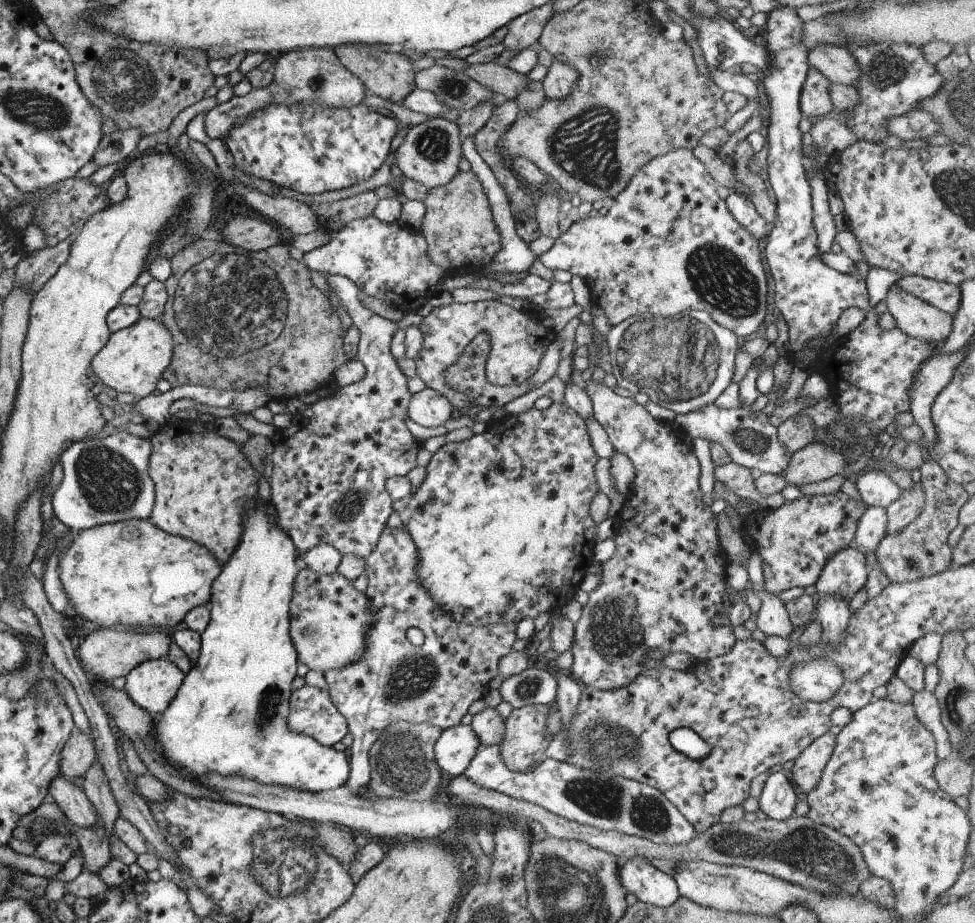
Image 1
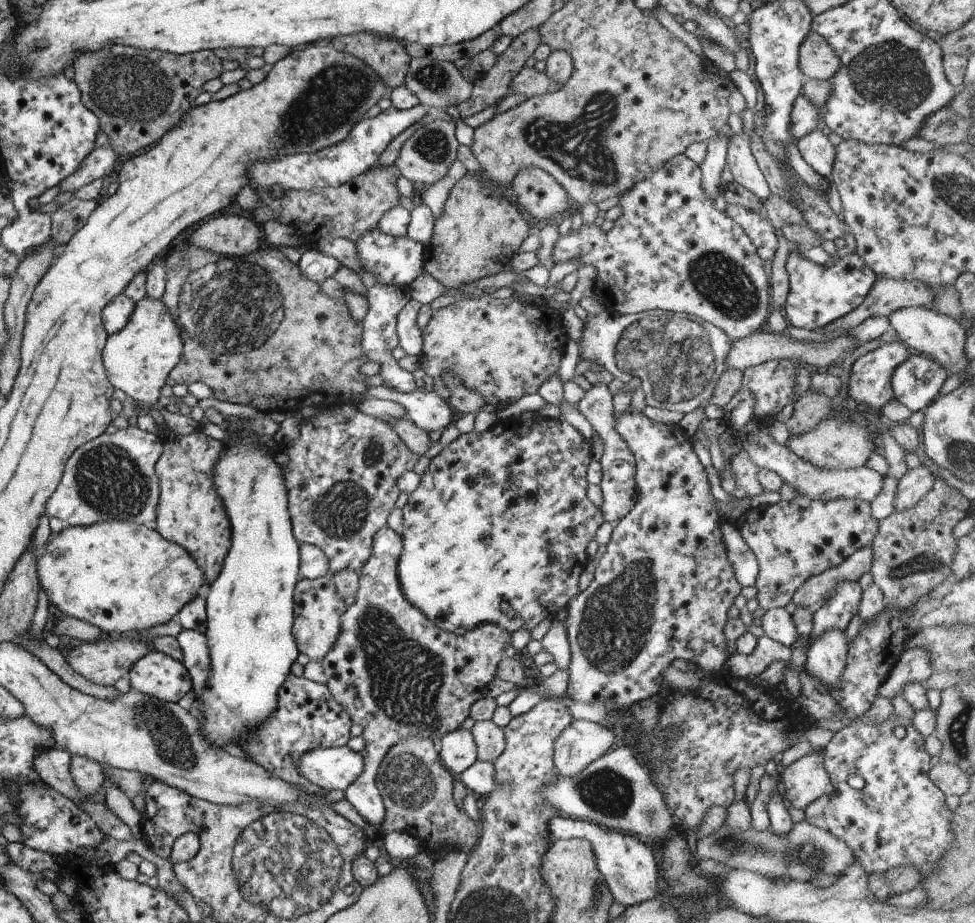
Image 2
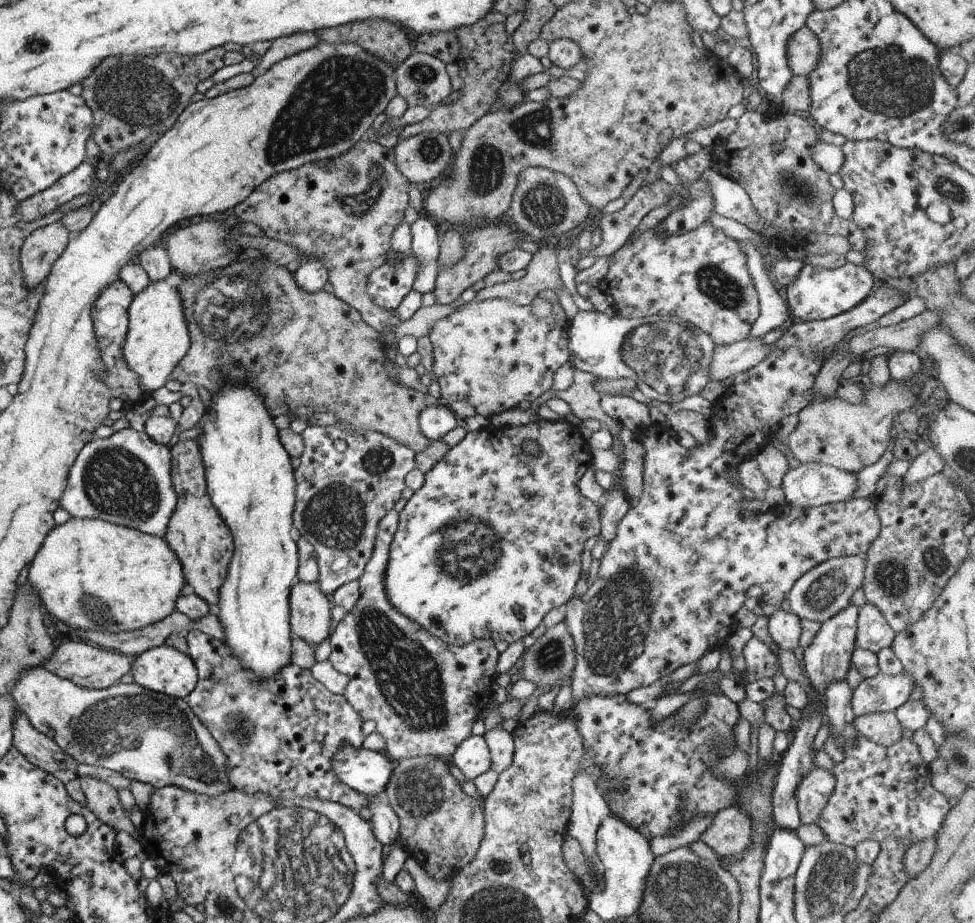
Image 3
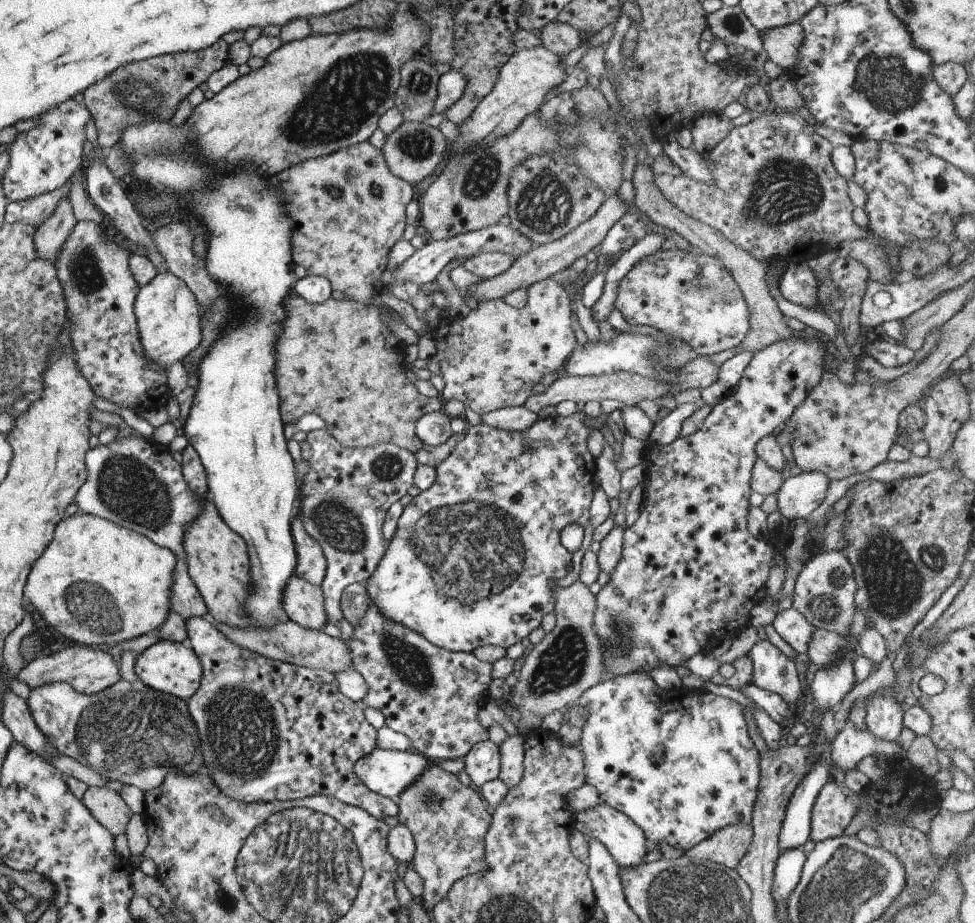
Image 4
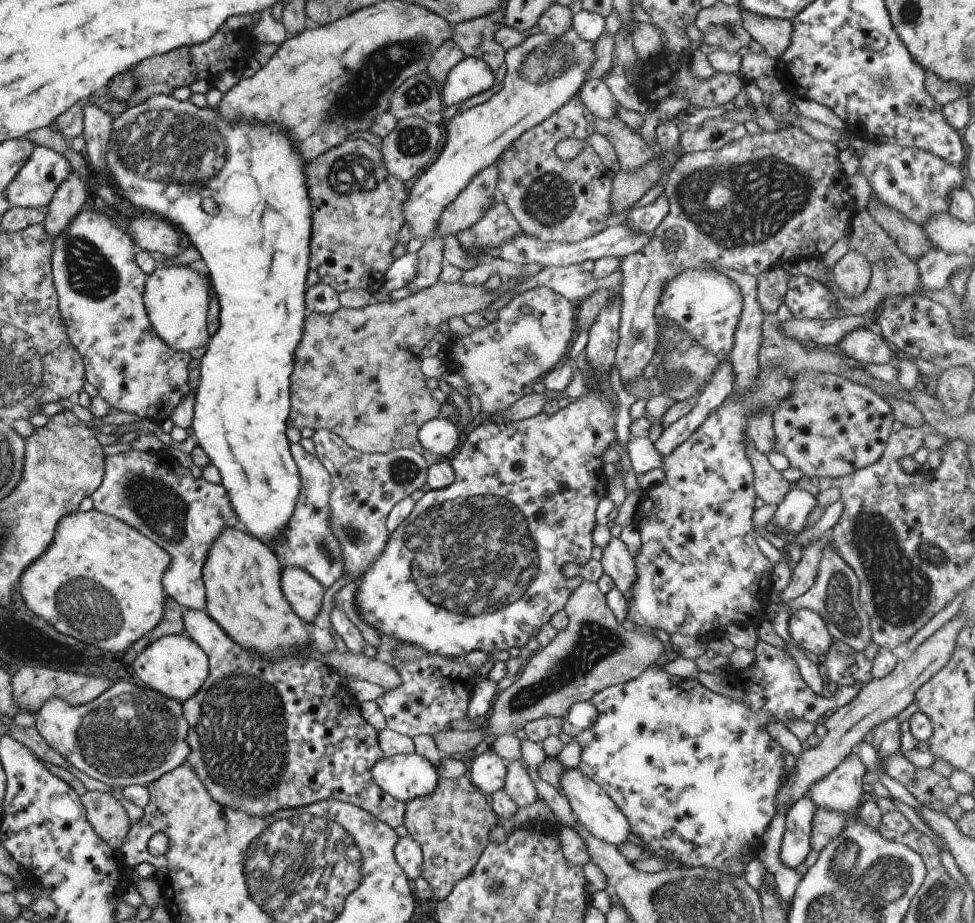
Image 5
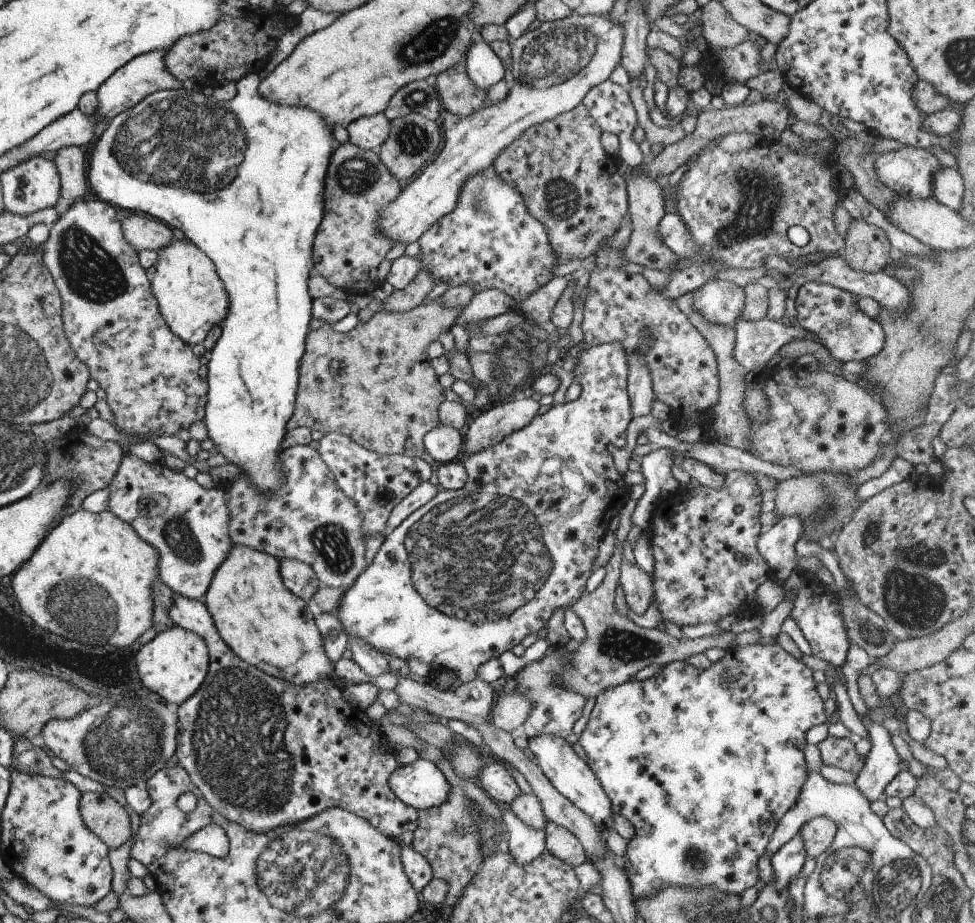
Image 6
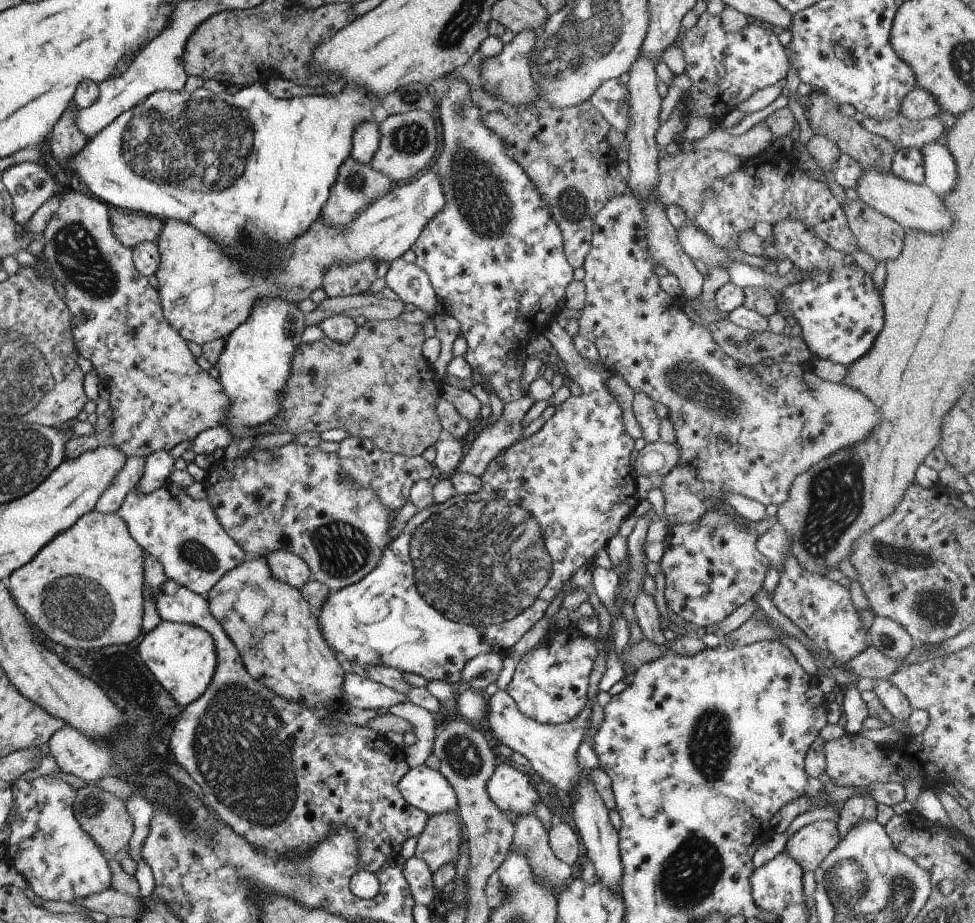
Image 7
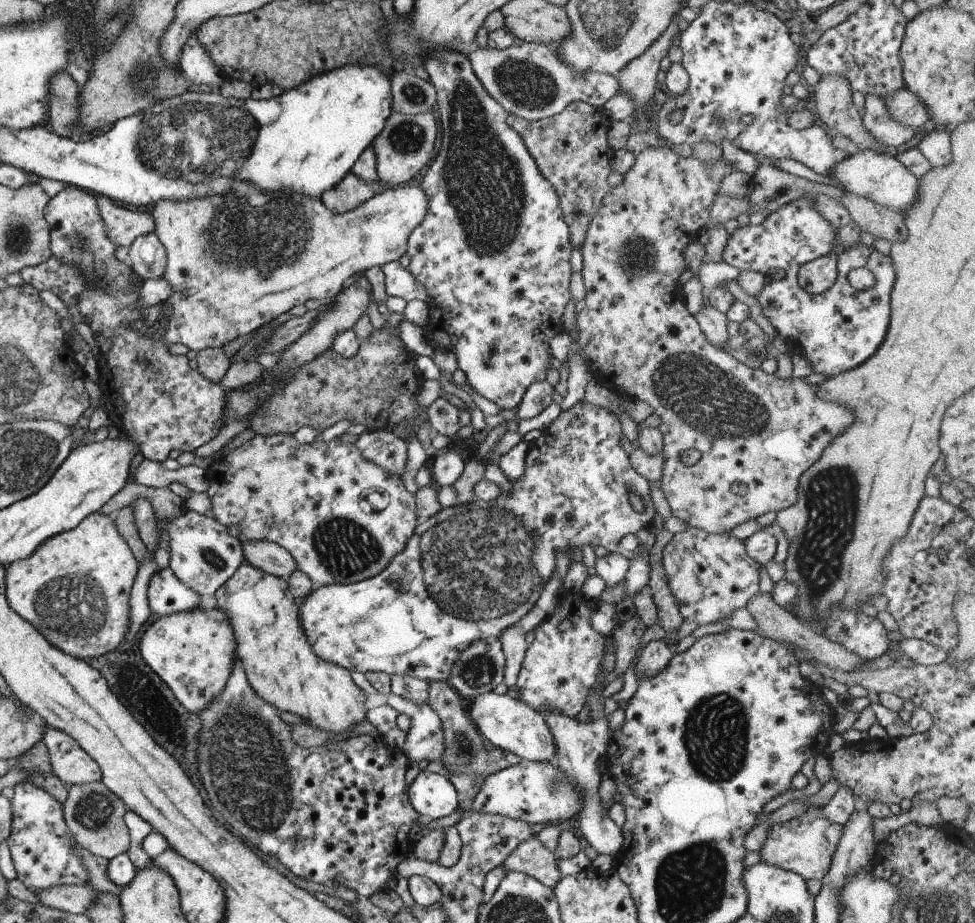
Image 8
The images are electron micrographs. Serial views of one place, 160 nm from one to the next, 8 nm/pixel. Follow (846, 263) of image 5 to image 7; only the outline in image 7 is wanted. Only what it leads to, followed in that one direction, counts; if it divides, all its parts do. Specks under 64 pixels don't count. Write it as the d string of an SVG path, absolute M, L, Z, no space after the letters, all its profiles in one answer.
M847 199L841 208L858 250L869 254L875 264L899 255L905 234L899 224L858 199Z

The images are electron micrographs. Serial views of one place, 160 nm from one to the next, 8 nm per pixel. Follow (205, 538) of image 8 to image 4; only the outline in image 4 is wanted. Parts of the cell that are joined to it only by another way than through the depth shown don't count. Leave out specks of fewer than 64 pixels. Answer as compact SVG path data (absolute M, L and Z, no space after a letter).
M134 432L129 438L89 449L85 452L84 463L86 479L75 493L73 502L80 512L110 520L170 550L176 560L170 586L170 610L184 621L189 617L204 617L206 606L188 575L182 545L185 529L202 512L202 506L186 485L180 464L171 457L171 452Z

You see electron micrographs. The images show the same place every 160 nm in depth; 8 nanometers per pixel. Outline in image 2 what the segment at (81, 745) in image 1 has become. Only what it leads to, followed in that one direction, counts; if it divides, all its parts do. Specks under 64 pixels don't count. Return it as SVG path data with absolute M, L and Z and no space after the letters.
M79 755L70 756L69 774L83 797L99 792L103 784L103 766Z

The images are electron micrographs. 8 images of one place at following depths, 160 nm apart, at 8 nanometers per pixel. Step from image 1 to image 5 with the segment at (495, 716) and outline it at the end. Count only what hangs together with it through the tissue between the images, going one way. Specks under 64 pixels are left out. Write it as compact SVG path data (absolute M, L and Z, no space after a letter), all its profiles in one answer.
M509 761L506 764L506 775L503 792L516 804L517 807L529 806L537 800L535 787L527 775L521 761Z

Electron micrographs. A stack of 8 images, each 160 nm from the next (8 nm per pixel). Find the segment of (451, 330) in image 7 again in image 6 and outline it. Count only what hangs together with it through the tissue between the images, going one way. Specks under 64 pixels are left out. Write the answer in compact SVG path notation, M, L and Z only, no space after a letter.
M496 288L479 291L474 293L468 305L464 306L454 324L494 318L508 310L514 310L516 303L516 300L511 299L503 292L499 292Z

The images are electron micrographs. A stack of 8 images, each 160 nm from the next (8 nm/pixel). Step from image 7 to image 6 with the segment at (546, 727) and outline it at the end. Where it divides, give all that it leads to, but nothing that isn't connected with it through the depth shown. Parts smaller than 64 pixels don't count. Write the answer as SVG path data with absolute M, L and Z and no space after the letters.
M537 736L528 738L527 748L533 753L533 762L541 773L549 780L554 790L567 798L571 805L588 816L593 825L605 834L613 826L613 808L605 795L591 768L573 752L571 746L563 738L557 736Z

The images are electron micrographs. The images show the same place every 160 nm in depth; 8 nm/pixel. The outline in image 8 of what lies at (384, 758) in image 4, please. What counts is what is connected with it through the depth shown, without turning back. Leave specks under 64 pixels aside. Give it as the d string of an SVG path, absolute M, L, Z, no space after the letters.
M421 770L406 790L409 804L429 820L445 818L458 808L453 784L444 776Z

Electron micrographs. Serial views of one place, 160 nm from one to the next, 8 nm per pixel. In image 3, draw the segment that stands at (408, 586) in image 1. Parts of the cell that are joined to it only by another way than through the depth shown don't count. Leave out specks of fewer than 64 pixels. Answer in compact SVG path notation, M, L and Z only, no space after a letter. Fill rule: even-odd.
M394 508L378 522L374 549L358 578L358 600L328 636L330 654L327 660L338 673L350 678L343 696L363 721L374 722L374 730L385 739L383 752L391 762L426 756L448 761L459 744L471 736L471 724L491 702L489 687L497 676L496 662L500 654L495 644L485 639L462 647L445 644L389 604L383 577L397 523L398 512ZM370 795L366 799L368 800L366 807L372 814L369 824L375 838L382 845L389 844L391 846L391 844L398 842L400 822L393 809L374 795Z

